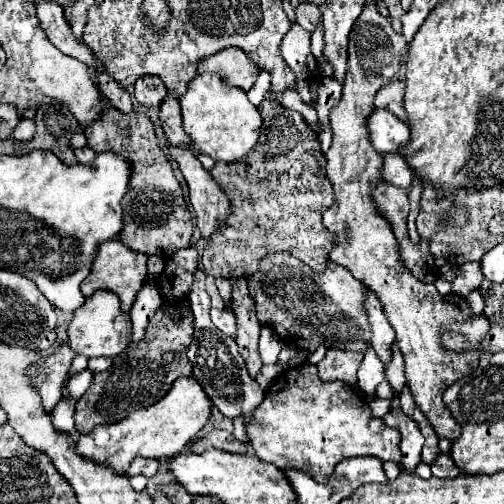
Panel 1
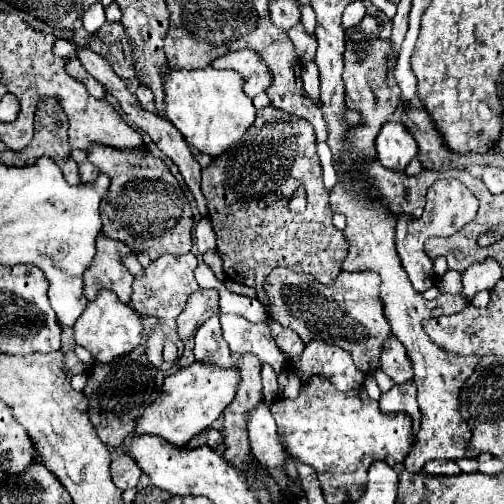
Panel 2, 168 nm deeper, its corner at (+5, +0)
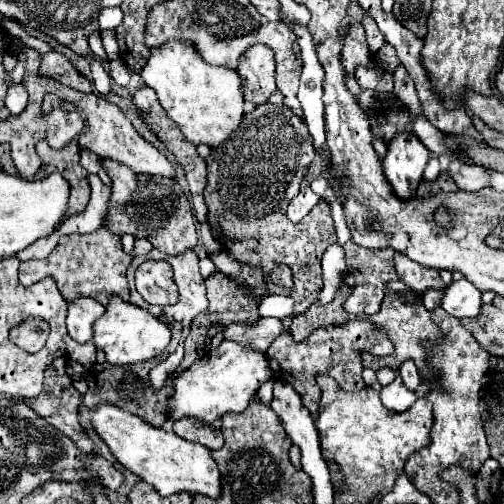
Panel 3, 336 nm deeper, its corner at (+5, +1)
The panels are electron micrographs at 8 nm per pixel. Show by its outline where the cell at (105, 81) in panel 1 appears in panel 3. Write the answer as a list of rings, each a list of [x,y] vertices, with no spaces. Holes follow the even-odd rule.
[[[50,51],[46,55],[42,55],[42,67],[40,67],[40,75],[44,77],[52,77],[52,79],[58,79],[60,83],[76,89],[76,91],[82,91],[82,93],[90,93],[94,87],[94,83],[80,75],[74,65],[70,63],[68,57],[64,57],[62,53],[56,53],[56,51]]]

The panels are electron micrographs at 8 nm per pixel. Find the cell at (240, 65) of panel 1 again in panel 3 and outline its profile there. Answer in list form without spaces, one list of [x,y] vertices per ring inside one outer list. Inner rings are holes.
[[[266,45],[250,47],[238,65],[238,73],[246,79],[244,97],[254,105],[262,105],[276,91],[274,83],[274,53]]]

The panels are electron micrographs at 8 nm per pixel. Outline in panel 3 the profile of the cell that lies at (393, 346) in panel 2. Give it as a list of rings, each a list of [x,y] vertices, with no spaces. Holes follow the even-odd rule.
[[[404,361],[398,371],[400,371],[400,377],[402,377],[404,385],[406,385],[410,391],[416,391],[416,387],[420,385],[420,373],[418,373],[414,361]]]

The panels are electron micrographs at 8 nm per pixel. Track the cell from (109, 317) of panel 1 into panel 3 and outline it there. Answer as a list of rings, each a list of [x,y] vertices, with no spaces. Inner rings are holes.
[[[114,297],[106,305],[104,315],[94,321],[94,339],[92,341],[94,341],[96,349],[102,349],[106,353],[108,363],[126,365],[126,363],[138,363],[138,361],[160,355],[166,349],[166,345],[170,343],[170,329],[166,323],[158,321],[148,311]]]

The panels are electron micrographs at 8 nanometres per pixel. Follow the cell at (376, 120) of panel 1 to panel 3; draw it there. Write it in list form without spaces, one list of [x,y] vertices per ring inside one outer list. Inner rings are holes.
[[[398,133],[388,141],[388,151],[382,161],[384,175],[390,181],[394,193],[402,199],[410,199],[422,181],[422,171],[430,159],[430,151],[414,133]]]

